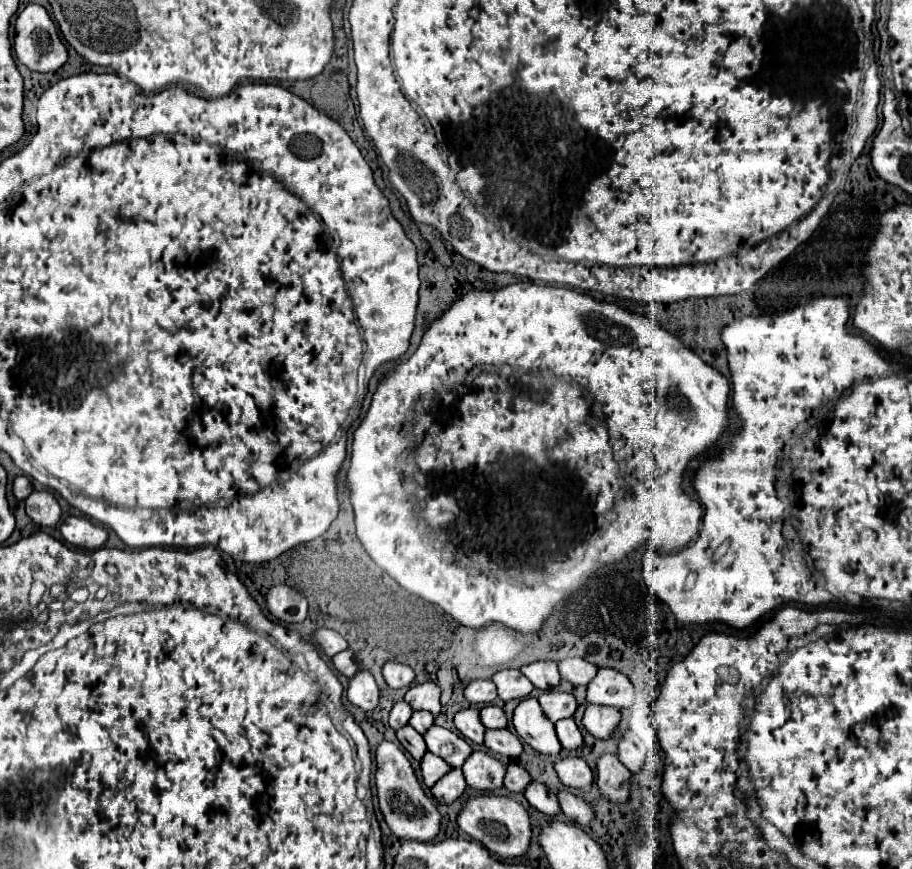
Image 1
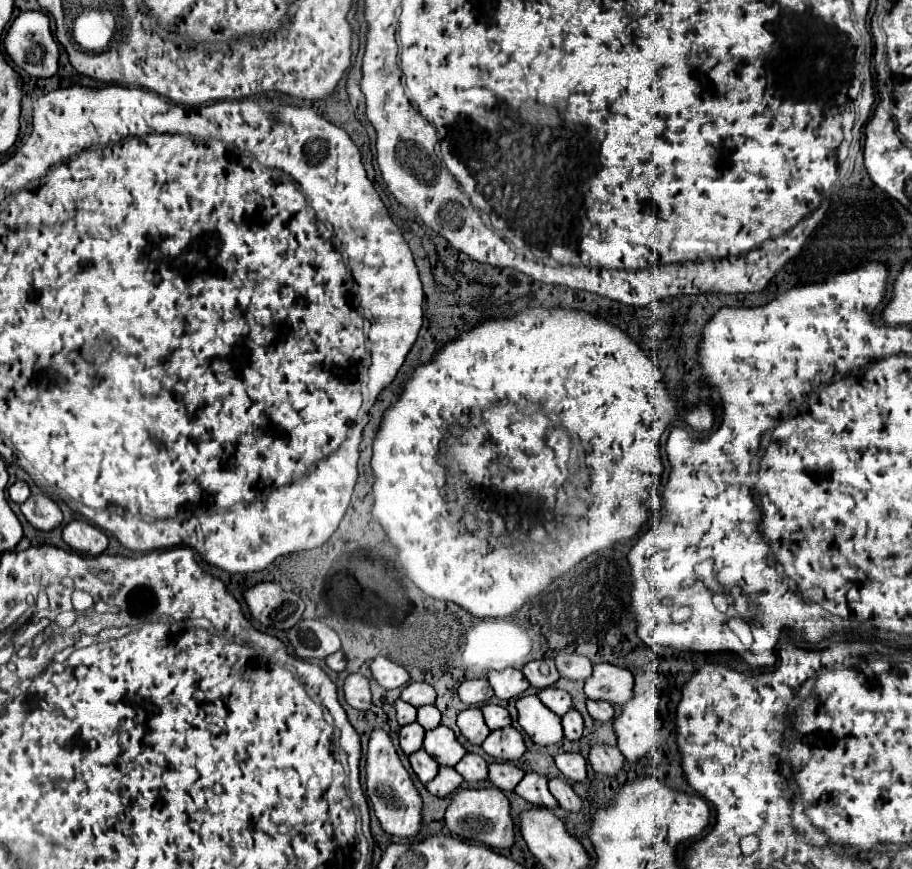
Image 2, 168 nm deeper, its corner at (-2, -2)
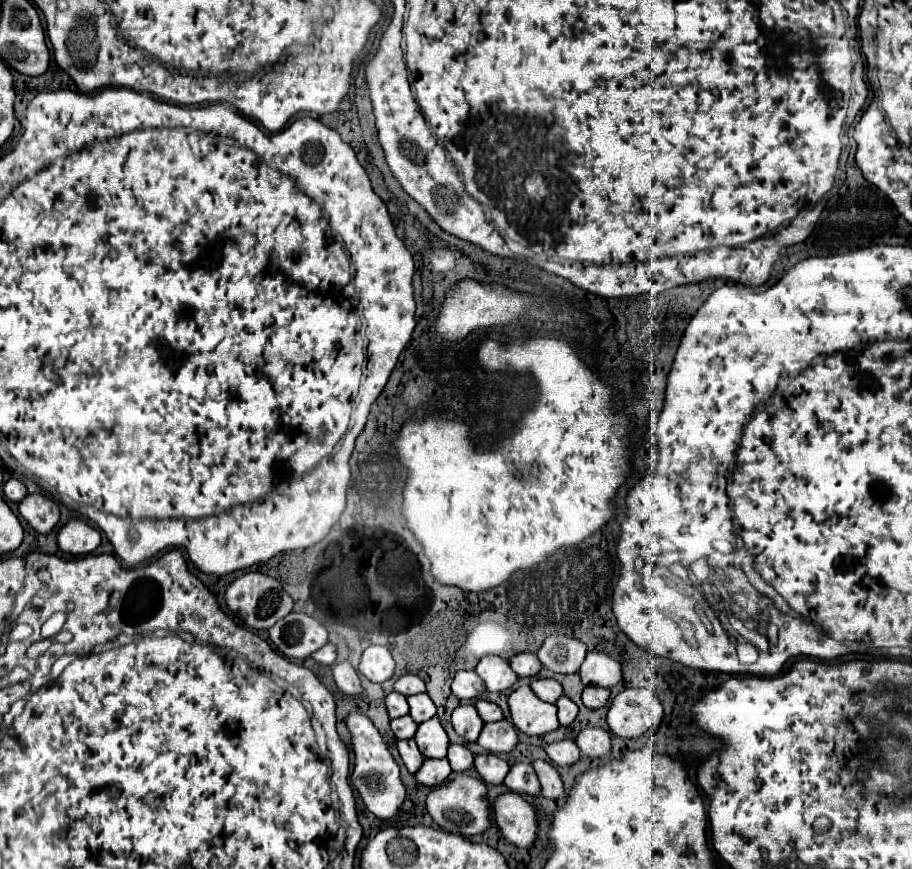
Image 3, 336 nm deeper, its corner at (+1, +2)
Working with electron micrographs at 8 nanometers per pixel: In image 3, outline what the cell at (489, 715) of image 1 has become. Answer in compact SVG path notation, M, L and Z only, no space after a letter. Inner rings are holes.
M478 700L476 710L484 722L498 722L504 718L502 710L494 702L488 702L488 700Z

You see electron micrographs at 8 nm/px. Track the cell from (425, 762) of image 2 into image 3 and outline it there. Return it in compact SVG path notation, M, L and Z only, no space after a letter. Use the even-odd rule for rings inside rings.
M410 738L410 740L398 740L398 742L396 742L396 746L398 746L400 758L402 758L402 762L406 764L408 772L410 772L410 774L414 774L414 772L422 766L422 762L424 762L424 756L420 754L420 750L418 750L416 742L414 742L412 738Z

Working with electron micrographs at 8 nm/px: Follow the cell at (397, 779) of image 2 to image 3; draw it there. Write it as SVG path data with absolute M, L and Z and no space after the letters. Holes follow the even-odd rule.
M354 710L346 716L346 726L352 734L352 750L354 750L354 770L352 770L352 784L358 790L364 806L382 820L390 820L398 814L404 798L406 798L406 788L400 780L400 768L394 762L388 746L384 744L380 732L376 730L376 726L372 724L372 720L368 716L364 716L362 712Z

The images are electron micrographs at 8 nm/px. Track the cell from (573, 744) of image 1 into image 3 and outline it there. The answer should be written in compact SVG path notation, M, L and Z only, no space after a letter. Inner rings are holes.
M562 696L562 698L558 698L556 708L558 708L560 726L570 726L572 720L576 718L576 714L578 714L578 706L568 696Z

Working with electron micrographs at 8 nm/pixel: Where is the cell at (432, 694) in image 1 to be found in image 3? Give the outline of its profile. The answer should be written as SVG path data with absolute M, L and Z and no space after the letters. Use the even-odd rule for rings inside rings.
M404 674L404 676L400 676L400 678L394 682L394 688L396 688L396 692L400 692L400 694L404 694L404 696L426 692L424 682L422 682L416 674Z

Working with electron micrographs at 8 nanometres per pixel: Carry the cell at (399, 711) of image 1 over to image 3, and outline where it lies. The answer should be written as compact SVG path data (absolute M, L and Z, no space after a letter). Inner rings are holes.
M390 692L384 702L386 702L386 708L388 708L390 718L398 718L398 716L408 714L408 702L406 702L406 696L402 696L402 694Z

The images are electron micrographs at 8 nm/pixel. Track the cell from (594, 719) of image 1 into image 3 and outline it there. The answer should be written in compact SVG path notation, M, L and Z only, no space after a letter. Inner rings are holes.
M588 686L584 688L582 702L586 708L602 708L610 698L610 688L600 688L600 686Z

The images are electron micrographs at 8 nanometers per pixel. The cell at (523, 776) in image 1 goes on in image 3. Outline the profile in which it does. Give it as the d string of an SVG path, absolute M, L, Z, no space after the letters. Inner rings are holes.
M478 754L476 762L474 762L474 768L478 770L478 776L486 784L502 784L504 776L510 770L508 762L498 758L496 754Z

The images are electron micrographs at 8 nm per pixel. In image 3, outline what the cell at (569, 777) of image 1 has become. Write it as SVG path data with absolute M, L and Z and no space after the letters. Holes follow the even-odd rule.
M568 738L552 742L544 746L544 750L550 756L550 760L558 766L572 766L580 758L580 748L576 746L574 740L568 740Z

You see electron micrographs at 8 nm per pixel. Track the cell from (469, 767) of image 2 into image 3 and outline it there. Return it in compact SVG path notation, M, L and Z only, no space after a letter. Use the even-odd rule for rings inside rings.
M450 744L448 746L448 760L454 772L466 772L468 768L474 766L474 754L460 744Z

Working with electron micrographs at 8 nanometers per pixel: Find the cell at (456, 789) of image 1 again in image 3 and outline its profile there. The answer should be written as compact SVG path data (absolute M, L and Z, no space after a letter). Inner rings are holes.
M426 758L424 764L420 766L418 774L414 774L414 776L424 786L438 786L450 776L450 772L452 772L452 768L450 768L448 758L436 758L436 760Z

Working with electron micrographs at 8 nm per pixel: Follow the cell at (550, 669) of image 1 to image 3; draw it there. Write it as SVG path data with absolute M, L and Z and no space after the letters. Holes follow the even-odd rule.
M522 652L514 658L510 658L510 668L518 674L518 676L536 676L542 668L540 660L536 654L530 654L530 652Z

